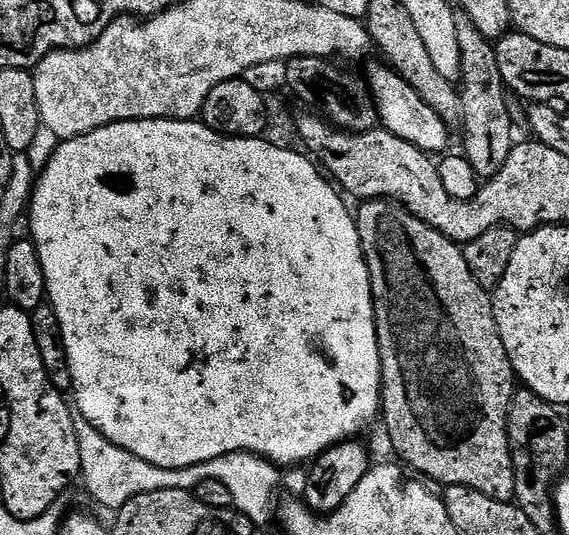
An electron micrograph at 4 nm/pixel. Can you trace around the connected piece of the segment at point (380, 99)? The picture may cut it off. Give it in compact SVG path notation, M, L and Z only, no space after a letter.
M379 65L366 78L366 86L370 92L370 98L376 106L376 118L379 126L383 130L394 133L394 137L402 137L402 141L410 141L410 145L414 145L418 149L429 153L443 152L444 146L448 143L449 124L444 119L438 117L434 113L434 109L430 105L426 105L426 101L422 101L422 97L418 97L418 93L414 93L414 89L410 89L410 85L406 85L406 81L397 71L393 71L387 65Z

